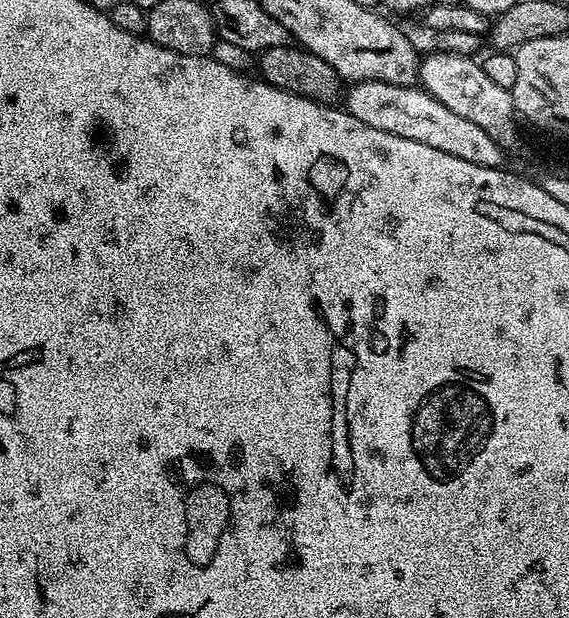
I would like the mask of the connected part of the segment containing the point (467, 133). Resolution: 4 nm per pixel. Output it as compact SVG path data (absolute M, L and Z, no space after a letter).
M361 80L349 88L352 89L343 93L342 104L351 116L358 118L358 122L366 122L366 126L374 126L374 130L386 130L386 134L394 134L398 138L410 138L410 142L422 142L422 146L434 146L434 150L454 154L454 158L462 158L462 162L474 162L474 166L505 167L506 152L485 130L469 119L452 113L424 88L377 80Z

